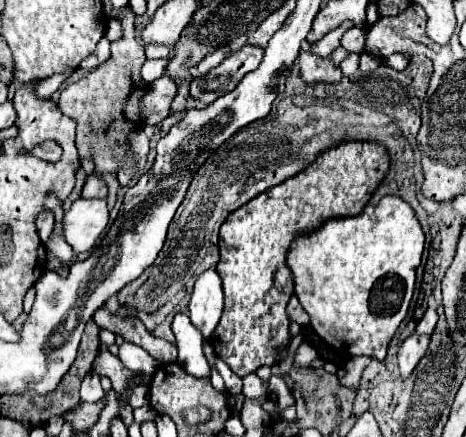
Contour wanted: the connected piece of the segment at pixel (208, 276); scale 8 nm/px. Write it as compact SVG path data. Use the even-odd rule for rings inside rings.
M215 268L205 270L193 288L193 296L189 302L189 318L195 328L201 330L205 338L209 338L219 324L223 312L223 288L221 278Z

